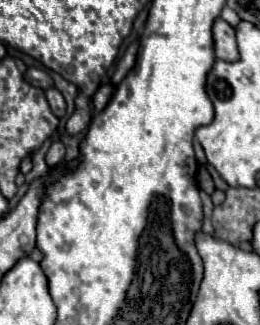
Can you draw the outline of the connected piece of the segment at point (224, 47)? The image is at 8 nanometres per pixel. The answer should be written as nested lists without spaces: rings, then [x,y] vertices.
[[[217,17],[213,23],[213,49],[217,59],[235,61],[239,57],[235,43],[235,29],[221,17]]]

